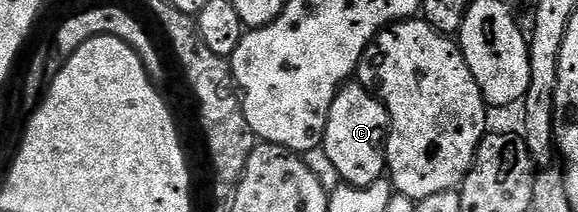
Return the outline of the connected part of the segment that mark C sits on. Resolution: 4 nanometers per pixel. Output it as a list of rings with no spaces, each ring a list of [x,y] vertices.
[[[347,83],[336,95],[332,103],[332,111],[328,115],[328,127],[322,140],[321,148],[328,151],[328,159],[336,166],[339,178],[347,185],[368,187],[372,183],[383,180],[386,168],[386,138],[390,132],[390,116],[386,104],[378,100],[374,94],[357,83]]]

